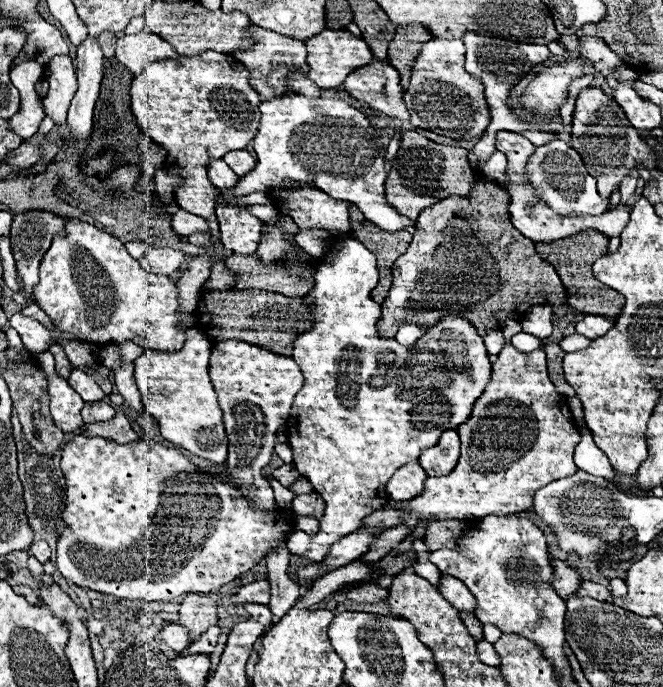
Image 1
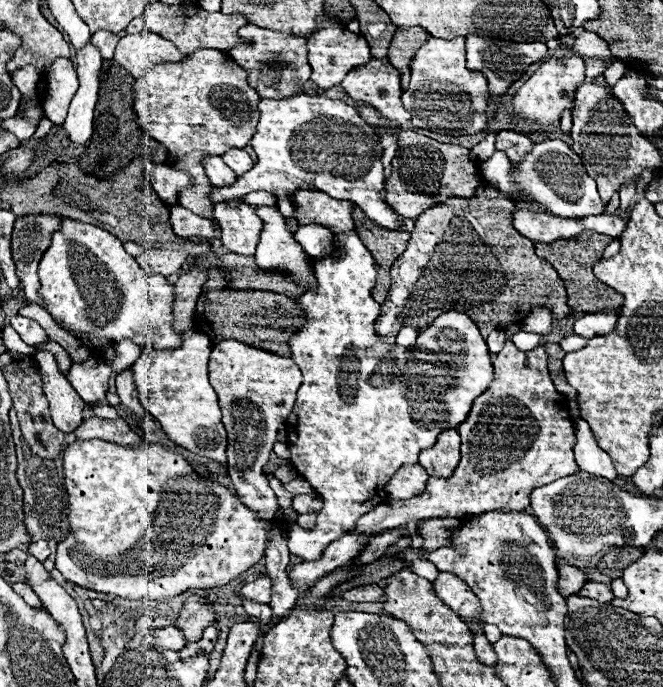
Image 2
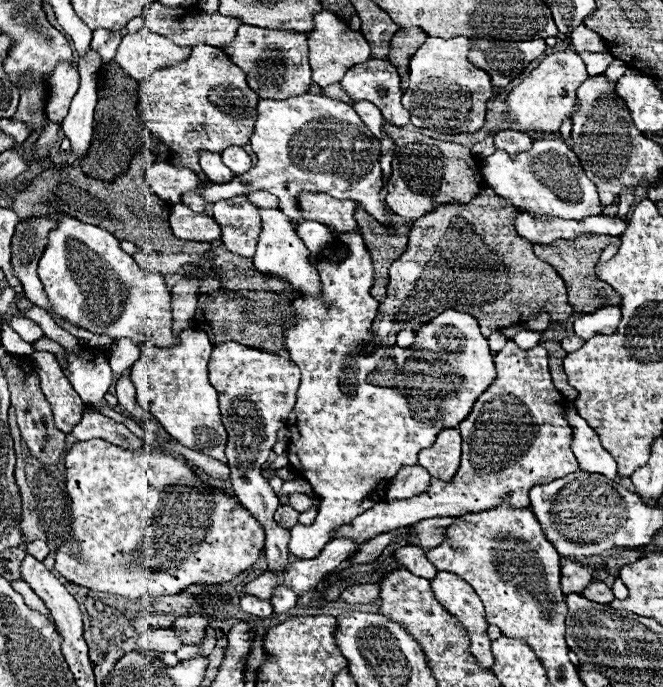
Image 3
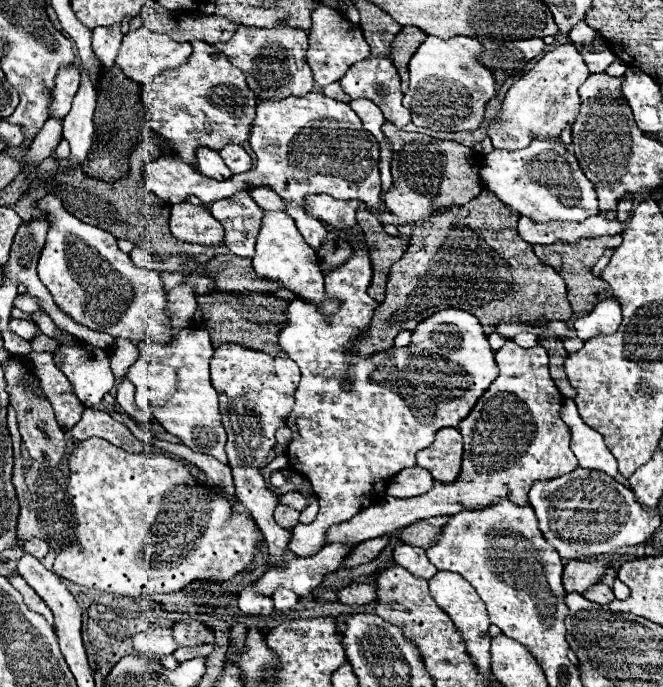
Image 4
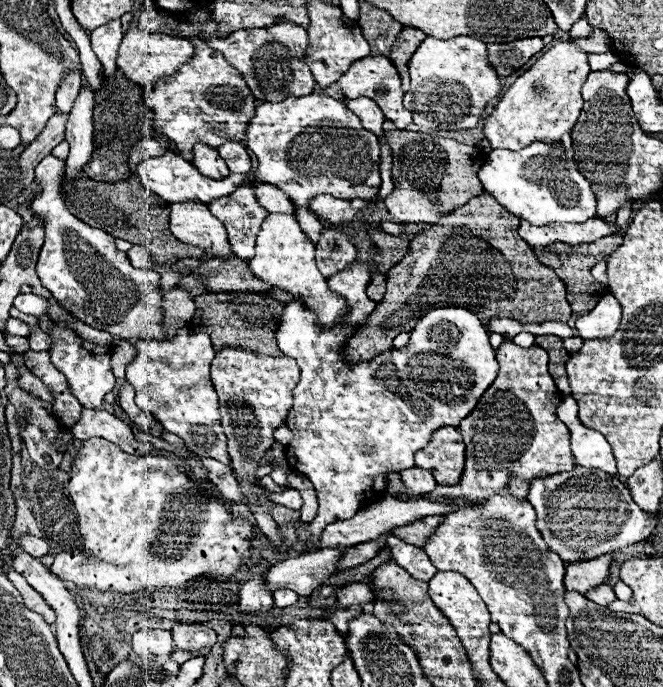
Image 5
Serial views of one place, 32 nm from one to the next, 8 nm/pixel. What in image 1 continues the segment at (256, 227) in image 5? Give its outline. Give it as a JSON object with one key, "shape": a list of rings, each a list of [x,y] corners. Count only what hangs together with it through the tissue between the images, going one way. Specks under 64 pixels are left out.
{"shape":[[[216,206],[222,246],[232,254],[252,254],[260,244],[262,222],[244,206]]]}

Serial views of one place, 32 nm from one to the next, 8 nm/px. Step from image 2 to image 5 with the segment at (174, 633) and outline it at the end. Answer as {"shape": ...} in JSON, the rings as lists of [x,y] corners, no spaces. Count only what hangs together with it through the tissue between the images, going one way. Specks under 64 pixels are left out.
{"shape":[[[144,628],[132,636],[132,648],[142,660],[156,660],[174,652],[174,640],[170,630]]]}

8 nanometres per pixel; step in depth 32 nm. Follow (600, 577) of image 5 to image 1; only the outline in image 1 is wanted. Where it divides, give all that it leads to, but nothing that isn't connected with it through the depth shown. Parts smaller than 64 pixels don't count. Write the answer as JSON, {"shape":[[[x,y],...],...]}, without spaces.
{"shape":[[[552,560],[550,564],[552,564],[552,588],[554,588],[554,592],[558,596],[574,594],[582,582],[578,572],[568,568],[564,560]]]}

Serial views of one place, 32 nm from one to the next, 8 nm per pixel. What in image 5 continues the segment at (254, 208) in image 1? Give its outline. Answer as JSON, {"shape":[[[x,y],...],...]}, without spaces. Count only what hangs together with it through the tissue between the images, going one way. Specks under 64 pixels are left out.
{"shape":[[[268,212],[268,216],[262,222],[260,236],[256,240],[256,256],[250,260],[250,268],[260,280],[290,292],[294,300],[308,304],[320,316],[320,322],[324,322],[328,328],[334,326],[336,318],[342,314],[346,306],[344,298],[328,290],[326,278],[320,274],[314,260],[314,244],[310,244],[310,240],[300,230],[292,214]]]}

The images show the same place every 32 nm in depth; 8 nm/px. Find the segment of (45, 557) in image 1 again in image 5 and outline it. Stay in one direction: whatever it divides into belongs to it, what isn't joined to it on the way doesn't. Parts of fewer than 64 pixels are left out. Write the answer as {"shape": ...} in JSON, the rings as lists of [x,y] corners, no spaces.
{"shape":[[[24,536],[24,538],[20,538],[18,546],[24,552],[28,552],[28,554],[32,554],[36,558],[42,558],[42,556],[48,554],[48,544],[42,538],[36,538],[36,536]]]}

